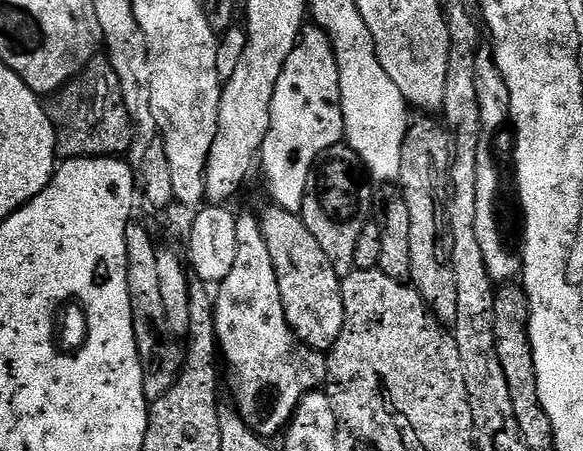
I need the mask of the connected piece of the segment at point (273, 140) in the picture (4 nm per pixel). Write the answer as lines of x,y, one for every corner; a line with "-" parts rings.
313,24
302,28
292,56
276,80
276,92
270,109
270,127
260,151
260,170
266,173
273,205
293,214
302,213
308,176
314,162
328,148
343,141
346,129
340,96
340,72
334,49
324,30

